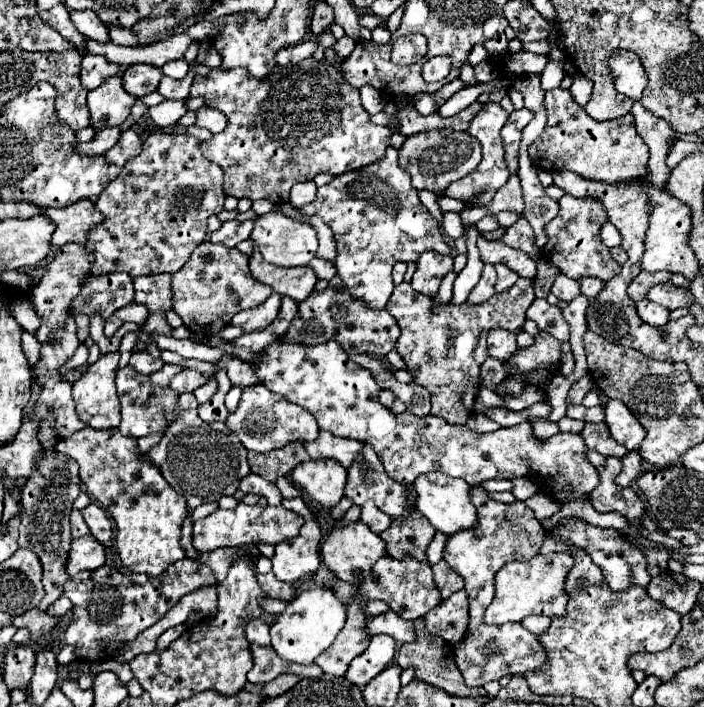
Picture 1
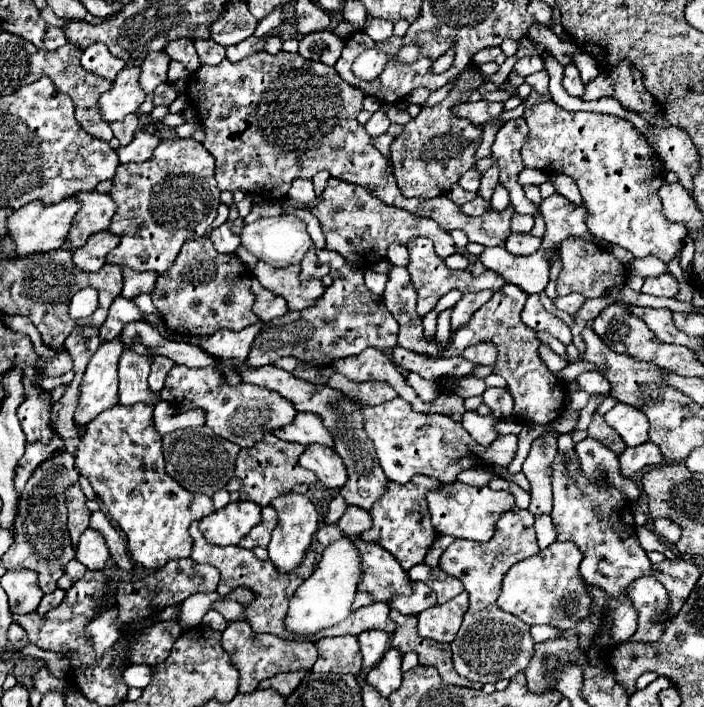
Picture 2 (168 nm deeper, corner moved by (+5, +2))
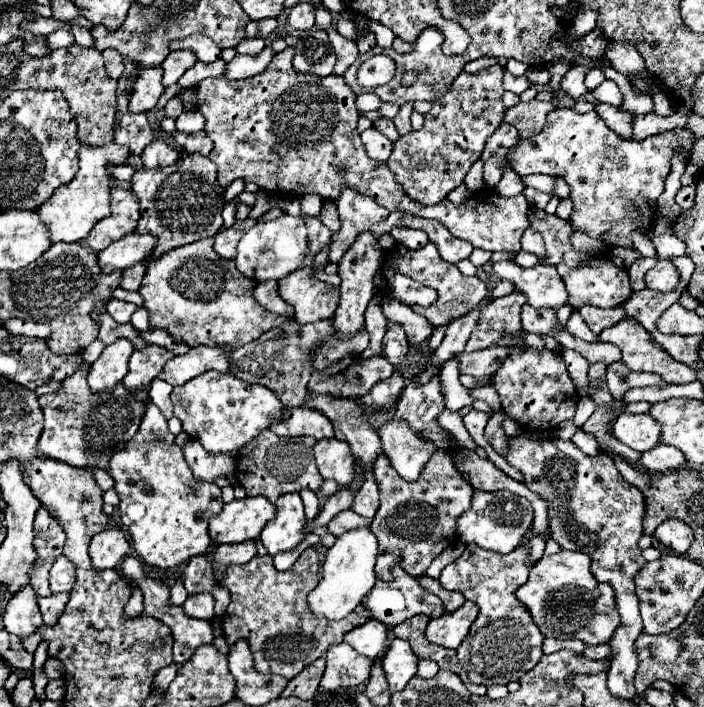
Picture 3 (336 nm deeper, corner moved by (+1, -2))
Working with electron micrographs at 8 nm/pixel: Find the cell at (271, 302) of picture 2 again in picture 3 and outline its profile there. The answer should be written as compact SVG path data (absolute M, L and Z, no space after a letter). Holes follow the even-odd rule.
M266 280L266 282L260 282L254 290L254 296L256 300L268 310L268 312L274 312L274 314L280 314L280 316L288 316L292 318L294 310L290 308L290 304L286 304L280 296L278 296L278 288L276 288L276 280Z

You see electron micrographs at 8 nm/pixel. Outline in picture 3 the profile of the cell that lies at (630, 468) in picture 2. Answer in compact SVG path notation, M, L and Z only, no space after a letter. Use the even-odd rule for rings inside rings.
M658 444L656 448L644 452L638 460L638 464L642 468L646 468L648 472L670 472L670 470L678 470L686 464L682 452L678 452L678 448L666 446L666 444Z

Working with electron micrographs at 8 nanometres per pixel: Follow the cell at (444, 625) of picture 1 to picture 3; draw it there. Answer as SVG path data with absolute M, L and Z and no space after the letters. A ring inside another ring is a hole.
M466 600L458 610L432 618L426 628L426 638L444 648L458 648L476 616L478 606Z

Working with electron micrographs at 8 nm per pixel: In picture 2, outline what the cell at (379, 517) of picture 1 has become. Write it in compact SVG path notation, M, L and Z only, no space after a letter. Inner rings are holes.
M348 506L346 512L342 514L342 518L338 520L338 528L346 534L346 536L360 536L362 532L366 532L372 526L372 518L366 510L358 508L358 506Z

